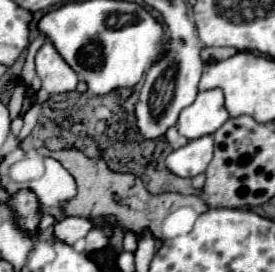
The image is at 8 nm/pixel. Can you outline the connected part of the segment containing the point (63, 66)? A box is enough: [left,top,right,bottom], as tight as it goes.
[36,41,78,95]

